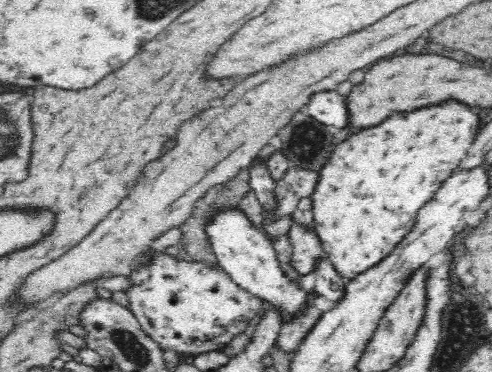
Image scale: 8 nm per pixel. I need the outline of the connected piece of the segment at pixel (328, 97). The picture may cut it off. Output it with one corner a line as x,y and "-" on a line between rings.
318,91
303,108
304,114
335,130
351,126
346,98
334,91

